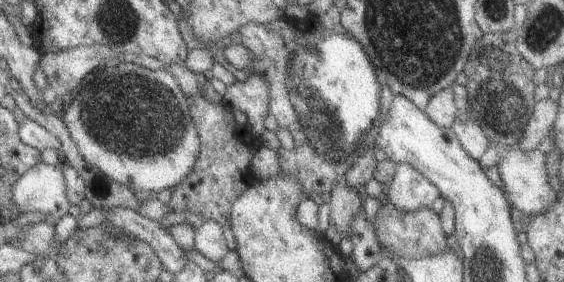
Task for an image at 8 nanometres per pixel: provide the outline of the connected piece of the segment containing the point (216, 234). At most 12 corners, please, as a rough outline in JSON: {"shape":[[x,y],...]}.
{"shape":[[205,221],[195,229],[194,250],[213,262],[231,252],[222,226]]}

